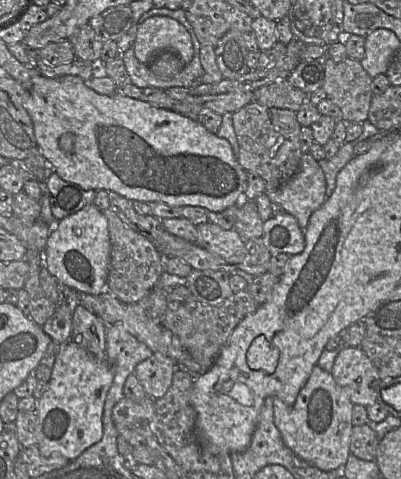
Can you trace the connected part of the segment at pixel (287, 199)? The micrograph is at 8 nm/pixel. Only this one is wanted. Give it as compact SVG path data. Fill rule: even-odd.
M309 152L302 154L300 166L291 179L266 194L271 202L293 215L302 229L307 227L311 214L328 198L323 170Z

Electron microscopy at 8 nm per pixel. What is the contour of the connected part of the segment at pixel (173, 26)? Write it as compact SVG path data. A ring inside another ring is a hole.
M152 16L140 23L132 48L144 65L166 50L177 54L184 64L188 64L194 55L188 31L180 22L166 16Z

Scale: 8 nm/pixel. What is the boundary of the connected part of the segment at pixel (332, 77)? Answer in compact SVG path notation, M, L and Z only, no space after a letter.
M346 58L335 62L325 59L325 78L322 89L327 99L341 110L345 121L362 123L368 120L368 112L374 96L372 77L362 67L360 61Z

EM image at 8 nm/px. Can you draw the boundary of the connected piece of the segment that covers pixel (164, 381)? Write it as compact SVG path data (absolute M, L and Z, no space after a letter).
M155 353L138 364L133 374L138 378L146 394L157 400L168 391L176 370L174 360Z

